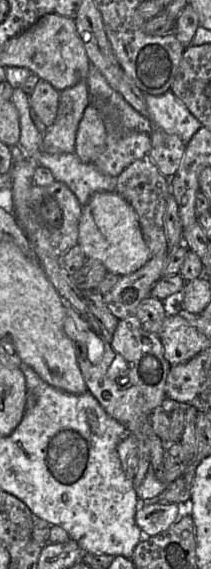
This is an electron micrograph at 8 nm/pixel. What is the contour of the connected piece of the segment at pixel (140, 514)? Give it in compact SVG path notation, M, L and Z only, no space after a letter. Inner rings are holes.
M157 500L141 502L135 514L135 522L142 532L151 537L167 530L183 510L183 505L176 503L161 503Z

